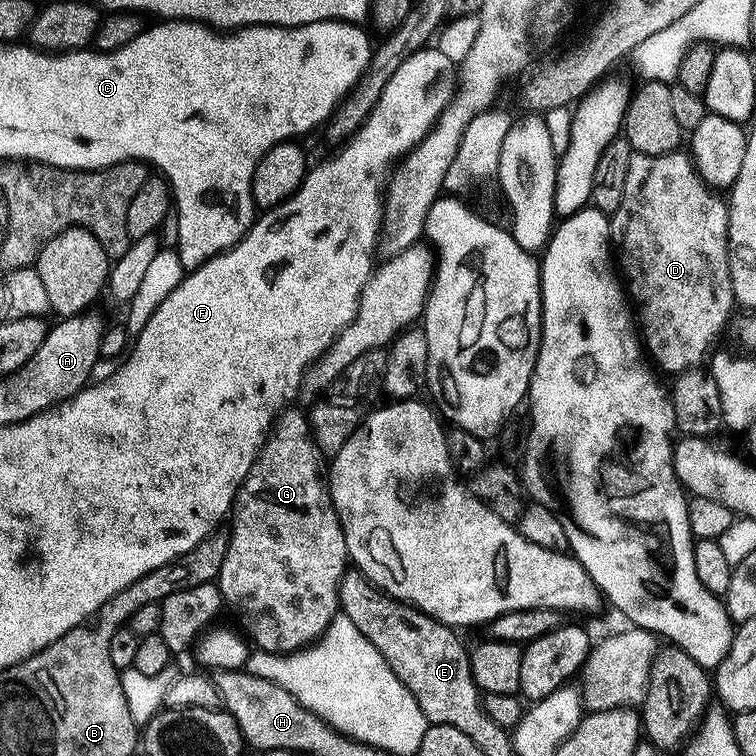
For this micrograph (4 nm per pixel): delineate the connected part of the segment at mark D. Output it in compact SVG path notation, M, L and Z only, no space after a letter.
M687 151L671 152L665 156L633 155L630 175L626 177L626 199L622 202L622 210L610 217L612 243L627 295L638 317L642 343L661 373L687 374L699 369L700 363L713 355L715 344L733 323L732 311L737 311L738 305L731 282L728 211L729 201L713 191Z

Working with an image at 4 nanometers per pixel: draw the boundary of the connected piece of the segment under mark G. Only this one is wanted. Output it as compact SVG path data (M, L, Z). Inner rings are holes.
M289 410L280 417L271 436L268 437L268 443L265 444L263 452L260 453L260 459L252 468L247 483L240 489L239 497L234 505L234 515L230 520L232 534L230 550L226 554L226 562L222 562L222 574L218 581L225 605L230 609L230 612L232 608L233 614L240 619L241 626L239 625L239 627L242 629L243 635L259 651L278 654L279 656L291 656L294 652L303 652L304 649L312 647L316 641L324 637L326 630L334 622L334 618L341 615L340 584L343 582L344 576L350 571L346 534L340 521L340 511L336 509L334 488L330 483L330 472L328 476L328 464L324 461L326 453L321 448L319 441L316 440L311 419L305 413L303 416L302 413L296 411Z

